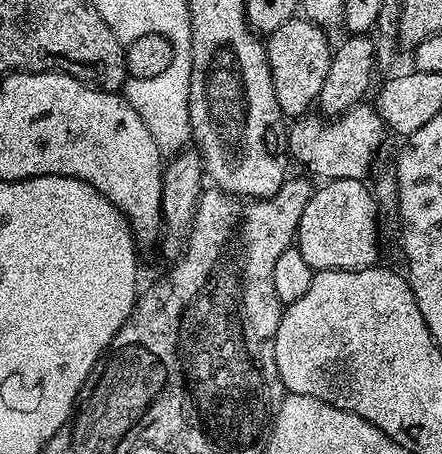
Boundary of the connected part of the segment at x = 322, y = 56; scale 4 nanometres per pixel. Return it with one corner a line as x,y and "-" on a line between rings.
295,17
284,21
284,25
280,25
280,29
269,32
268,38
265,40
266,56
270,62
270,72
272,73
272,89
276,89
276,101
280,105
283,116
305,116
309,112
306,110
317,104
318,94
324,86
324,77
328,77
328,65
332,54
332,43
326,40
326,35
327,32
323,28
311,23
305,17

